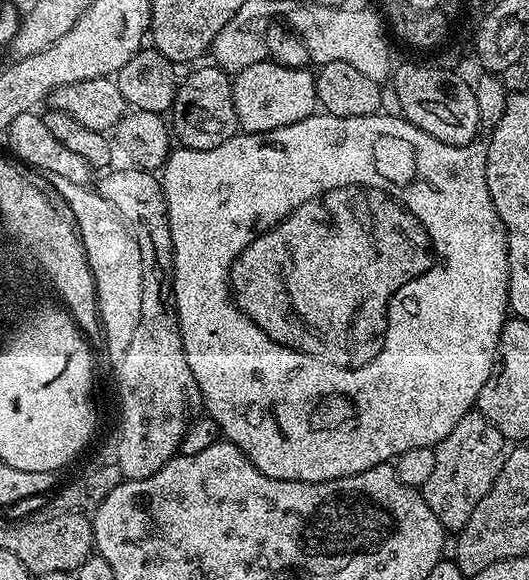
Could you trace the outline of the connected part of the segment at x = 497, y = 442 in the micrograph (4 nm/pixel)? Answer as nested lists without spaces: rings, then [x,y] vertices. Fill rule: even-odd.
[[[479,412],[463,416],[447,437],[437,443],[434,449],[435,468],[419,489],[423,500],[427,500],[427,508],[435,512],[439,524],[443,524],[446,531],[460,532],[467,520],[471,520],[475,504],[491,492],[491,484],[495,484],[495,476],[499,476],[503,468],[506,453],[505,437]]]

